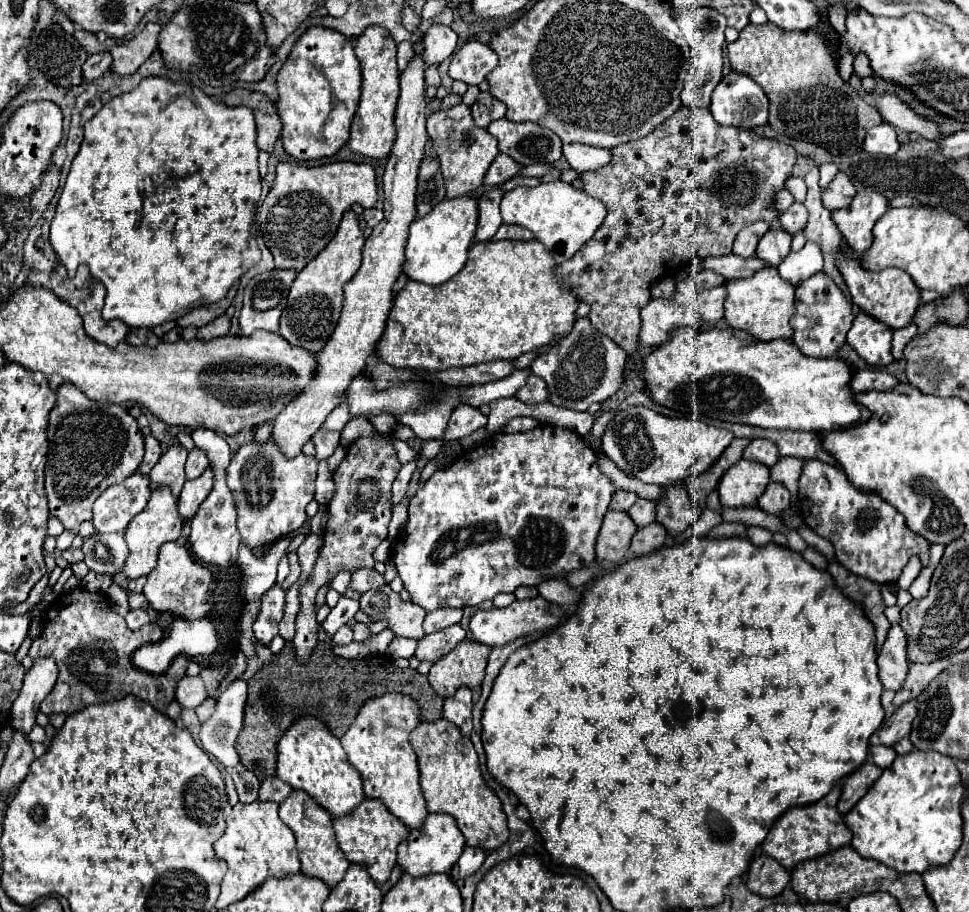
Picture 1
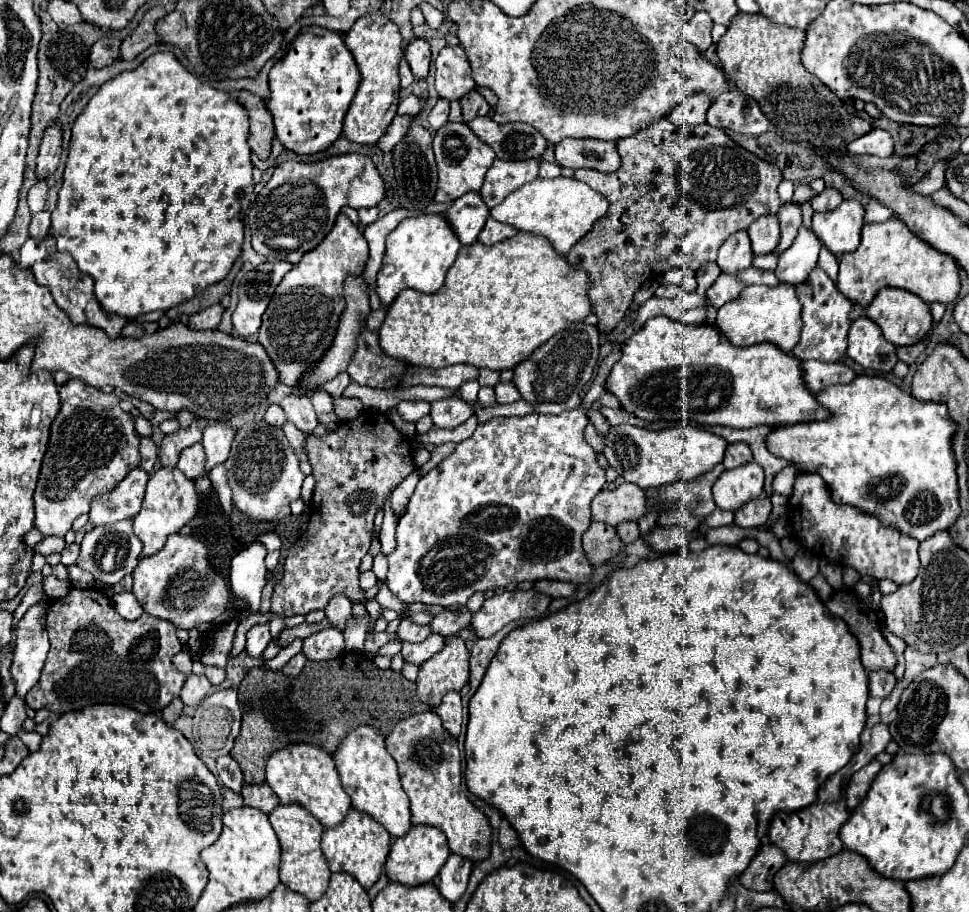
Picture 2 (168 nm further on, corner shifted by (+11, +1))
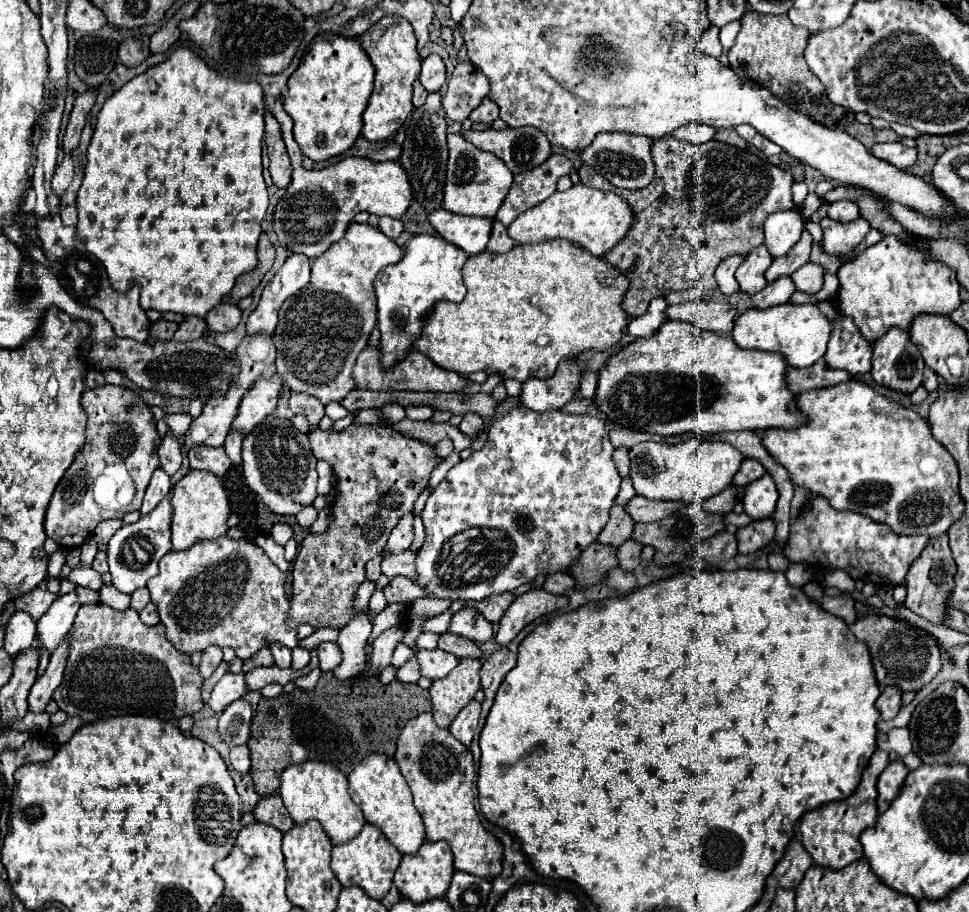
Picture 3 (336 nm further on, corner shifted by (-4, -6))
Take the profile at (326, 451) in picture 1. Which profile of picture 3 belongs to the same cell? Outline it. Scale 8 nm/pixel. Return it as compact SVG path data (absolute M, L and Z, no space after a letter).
M291 394L289 408L293 410L293 414L305 414L311 428L317 428L321 418L325 416L323 404L315 400L315 396L307 396L307 394Z

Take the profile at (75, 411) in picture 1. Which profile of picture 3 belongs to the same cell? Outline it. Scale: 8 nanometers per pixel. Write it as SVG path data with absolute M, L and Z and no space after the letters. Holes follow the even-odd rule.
M101 386L93 390L85 390L81 396L81 406L87 412L87 428L85 428L85 444L77 452L73 464L67 468L65 476L59 480L55 494L49 502L45 516L45 534L53 538L63 548L77 548L89 538L95 526L109 518L123 518L123 514L139 510L143 502L145 488L159 468L157 448L161 438L155 430L155 420L149 406L131 390L121 386ZM117 412L119 412L119 428L117 428ZM123 462L127 472L135 482L135 498L123 510L103 510L93 500L93 482L95 478L109 466Z

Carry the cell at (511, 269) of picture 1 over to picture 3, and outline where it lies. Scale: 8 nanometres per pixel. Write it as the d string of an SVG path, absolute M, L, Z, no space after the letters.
M543 240L537 244L517 244L511 252L507 254L491 254L491 252L481 252L475 256L469 256L465 266L463 266L463 276L465 276L465 286L467 286L467 294L463 298L463 302L459 304L449 304L449 302L439 302L435 304L435 308L425 316L423 324L421 324L421 334L419 338L413 342L413 348L423 352L429 360L433 360L437 366L445 368L445 370L455 370L459 374L471 374L471 372L485 372L485 374L499 374L503 378L515 378L519 382L525 382L527 378L547 378L551 376L551 372L555 372L557 364L567 358L567 356L577 356L589 348L593 350L607 350L611 348L615 342L621 340L623 330L627 326L627 314L621 310L621 300L625 296L625 290L629 286L627 278L613 266L609 266L607 262L603 262L601 258L591 256L587 250L579 248L577 244L569 242L569 240Z

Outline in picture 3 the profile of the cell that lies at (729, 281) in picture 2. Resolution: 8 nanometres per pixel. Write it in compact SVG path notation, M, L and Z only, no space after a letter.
M783 276L779 280L775 280L775 282L769 282L761 292L753 294L751 302L755 304L755 308L769 308L769 306L789 302L793 292L795 292L795 286L793 286L791 278Z

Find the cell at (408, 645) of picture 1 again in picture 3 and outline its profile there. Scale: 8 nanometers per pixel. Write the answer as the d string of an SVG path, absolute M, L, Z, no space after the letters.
M401 642L401 644L395 648L395 652L393 652L393 660L391 660L391 664L399 668L399 666L407 664L407 662L411 660L411 656L413 656L413 654L415 654L415 652L413 652L407 644L403 644L403 642Z

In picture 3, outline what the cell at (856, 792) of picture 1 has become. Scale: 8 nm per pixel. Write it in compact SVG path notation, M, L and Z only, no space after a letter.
M891 762L883 770L883 774L877 780L877 792L879 792L879 796L877 796L877 810L879 810L879 814L883 814L887 810L887 806L891 804L893 796L899 794L899 788L901 788L907 772L909 770L905 768L903 762Z

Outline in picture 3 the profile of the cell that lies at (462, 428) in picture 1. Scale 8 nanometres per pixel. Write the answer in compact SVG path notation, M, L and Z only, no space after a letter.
M467 412L467 414L463 414L459 430L465 432L467 436L473 436L473 434L479 432L481 426L483 426L483 418L479 414L475 414L475 412Z

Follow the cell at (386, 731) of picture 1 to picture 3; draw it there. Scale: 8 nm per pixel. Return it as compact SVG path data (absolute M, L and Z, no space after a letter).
M371 752L369 756L365 756L359 766L355 766L355 770L349 774L349 794L353 802L363 810L365 820L377 826L389 838L389 842L397 846L401 854L415 854L425 842L425 826L413 806L409 784L405 782L393 758L381 752Z

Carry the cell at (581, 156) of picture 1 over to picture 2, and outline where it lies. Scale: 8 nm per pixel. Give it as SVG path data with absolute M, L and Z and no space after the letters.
M564 139L554 147L554 151L560 167L570 167L570 169L588 167L600 173L614 173L620 167L616 141Z

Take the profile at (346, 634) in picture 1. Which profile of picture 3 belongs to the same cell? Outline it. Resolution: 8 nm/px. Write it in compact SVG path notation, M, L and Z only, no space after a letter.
M323 642L323 644L319 644L317 654L319 654L319 668L323 672L335 670L341 664L341 656L343 656L337 642Z

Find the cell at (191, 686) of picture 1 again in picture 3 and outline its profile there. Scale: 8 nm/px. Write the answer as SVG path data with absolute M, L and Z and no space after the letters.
M225 674L217 686L213 688L211 696L209 696L209 708L213 712L221 712L225 706L229 706L233 700L241 698L241 694L245 692L245 680L243 674Z

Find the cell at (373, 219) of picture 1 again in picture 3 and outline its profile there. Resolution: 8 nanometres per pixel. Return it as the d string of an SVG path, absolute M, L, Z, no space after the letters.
M385 216L385 218L379 218L379 230L383 230L385 236L395 240L403 232L403 224L399 218L387 218Z

